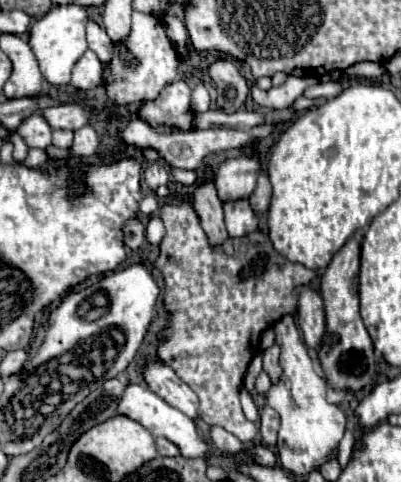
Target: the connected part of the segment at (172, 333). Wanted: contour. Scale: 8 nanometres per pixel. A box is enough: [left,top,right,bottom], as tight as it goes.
[157,203,317,443]

